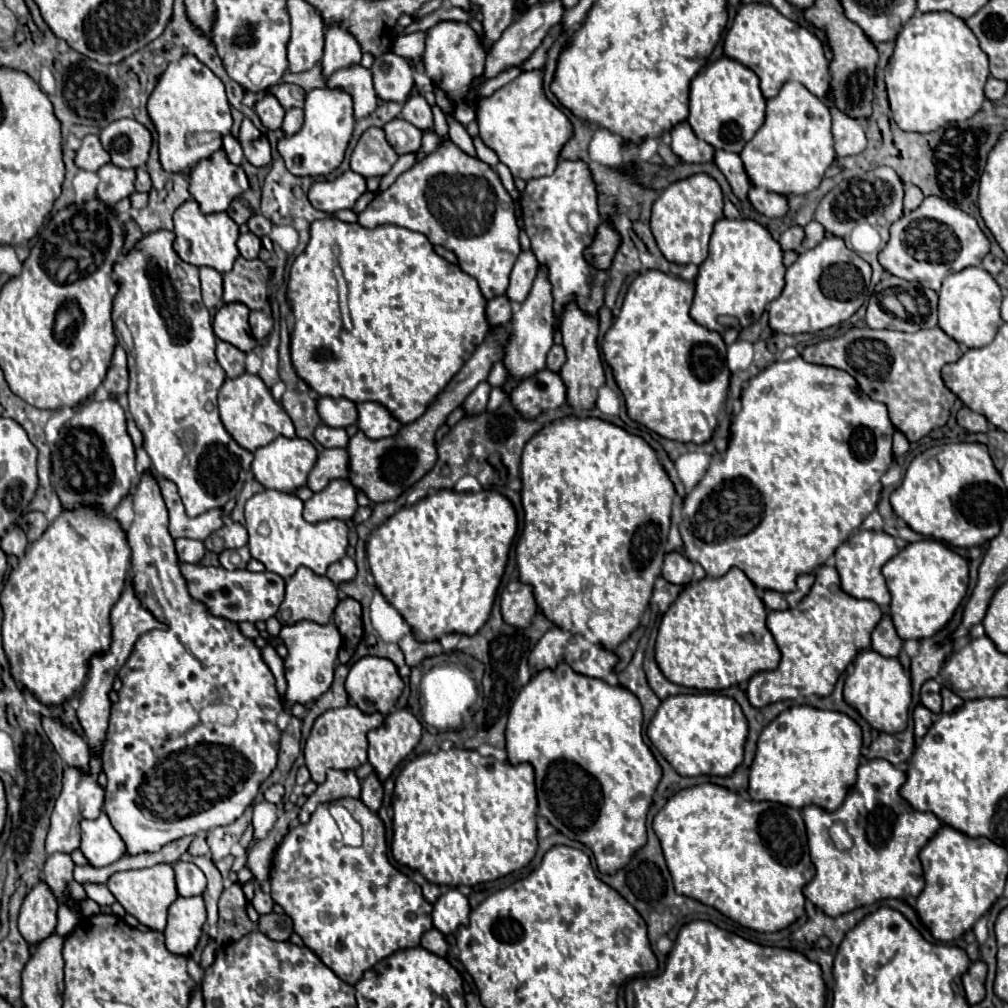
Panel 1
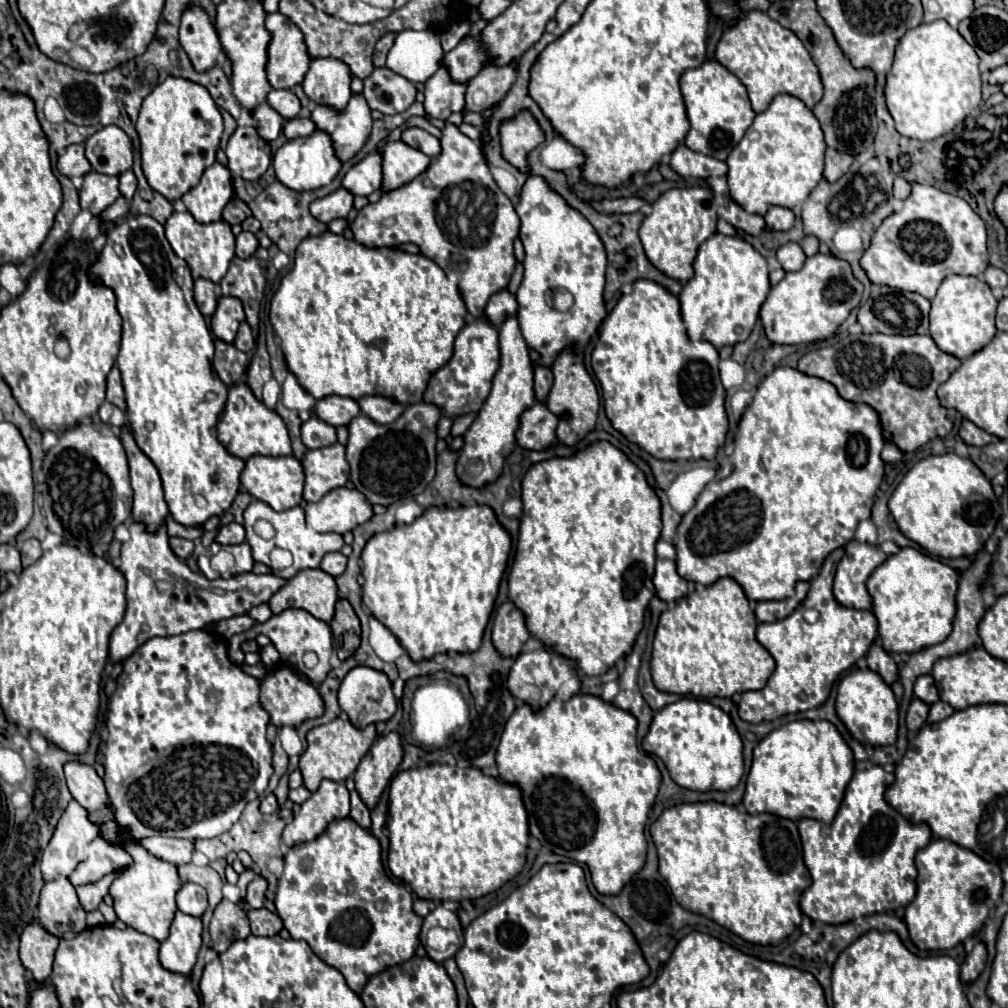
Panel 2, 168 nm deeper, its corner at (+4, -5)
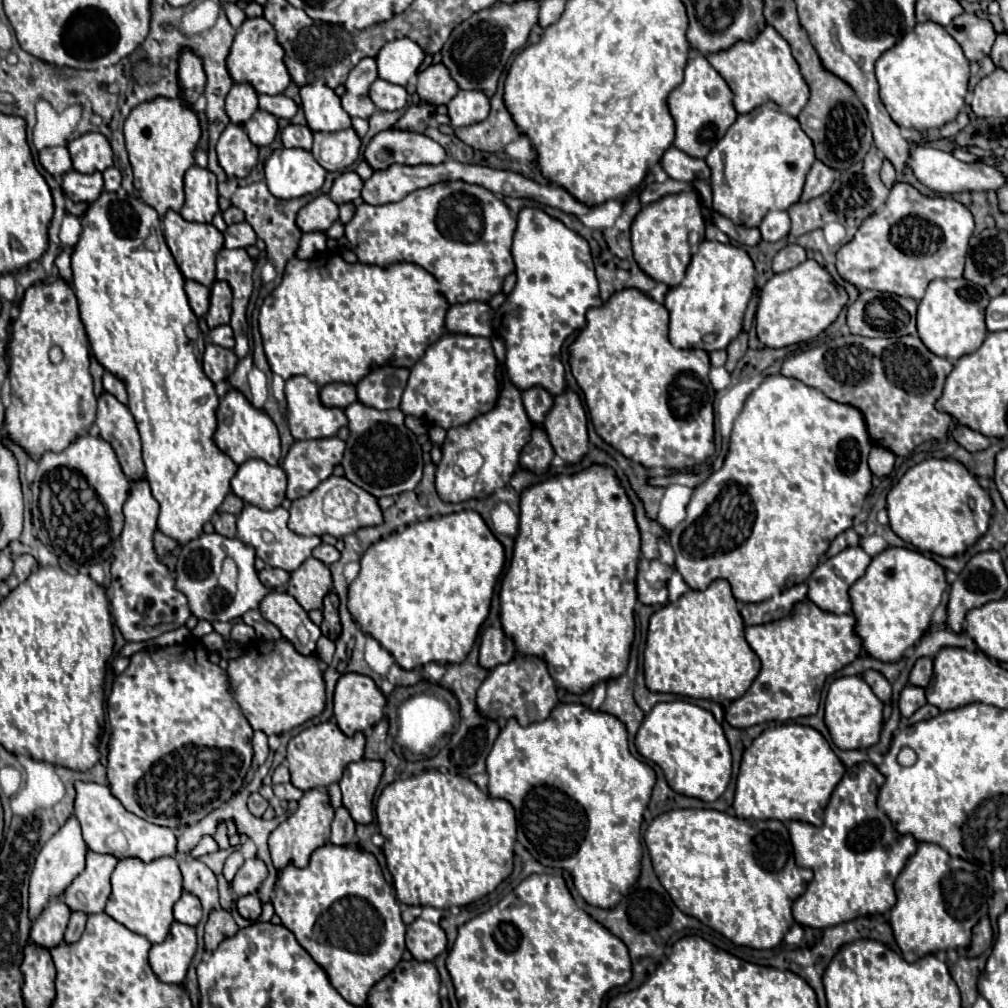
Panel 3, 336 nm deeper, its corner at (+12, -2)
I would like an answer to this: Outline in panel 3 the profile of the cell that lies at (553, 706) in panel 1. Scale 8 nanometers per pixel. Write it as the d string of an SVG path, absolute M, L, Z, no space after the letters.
M556 705L546 721L532 723L528 727L522 727L516 719L508 719L508 723L500 731L500 735L498 735L490 755L486 759L486 773L488 773L488 793L490 793L490 797L506 799L516 811L518 843L524 845L528 849L528 853L536 861L540 861L542 865L554 867L554 869L566 869L574 879L574 887L576 887L578 895L588 905L596 905L596 907L602 907L602 909L614 909L614 905L618 905L618 901L628 893L628 889L640 877L640 859L642 859L640 825L642 825L644 809L648 807L648 801L650 801L650 795L652 795L652 787L656 783L654 769L648 767L646 763L638 761L636 757L632 757L632 753L628 749L628 733L626 733L626 727L622 725L622 721L618 721L614 715L608 715L608 713L602 713L602 711L590 711L584 705Z

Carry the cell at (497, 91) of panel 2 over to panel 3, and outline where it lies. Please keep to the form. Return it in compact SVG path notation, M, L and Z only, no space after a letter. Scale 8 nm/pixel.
M460 91L448 103L448 117L452 127L466 127L486 119L490 113L490 99L482 91Z

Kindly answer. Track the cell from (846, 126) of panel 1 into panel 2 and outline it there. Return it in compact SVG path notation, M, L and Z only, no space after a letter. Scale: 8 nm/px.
M834 148L826 150L826 168L824 168L824 176L834 182L838 180L842 174L848 172L850 164L854 162L854 156L850 156L848 152L838 152Z

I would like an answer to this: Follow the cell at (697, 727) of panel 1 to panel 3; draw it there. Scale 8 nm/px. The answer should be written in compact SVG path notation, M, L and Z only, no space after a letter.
M688 701L658 703L642 721L636 735L638 753L660 765L668 785L686 797L716 801L728 787L732 775L732 755L720 723L714 715Z

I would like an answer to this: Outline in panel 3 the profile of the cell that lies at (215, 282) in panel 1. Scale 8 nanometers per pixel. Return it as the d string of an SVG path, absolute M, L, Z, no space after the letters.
M186 281L184 291L186 291L186 295L188 295L188 303L190 303L192 311L194 311L198 317L206 315L208 303L210 303L210 289L204 287L204 285L200 285L200 283L196 283L196 281Z

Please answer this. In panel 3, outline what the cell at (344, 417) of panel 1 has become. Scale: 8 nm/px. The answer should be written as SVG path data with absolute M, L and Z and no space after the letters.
M324 385L322 391L320 391L320 399L322 399L324 405L346 409L358 397L356 397L354 385Z

